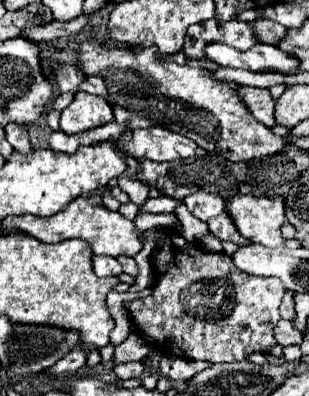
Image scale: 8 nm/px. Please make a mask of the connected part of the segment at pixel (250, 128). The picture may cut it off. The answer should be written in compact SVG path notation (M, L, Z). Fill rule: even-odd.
M85 40L77 50L77 68L85 76L77 90L103 96L113 108L115 120L129 128L151 128L155 124L183 134L209 154L231 162L279 154L285 140L257 122L237 94L235 82L219 82L201 68L179 66L171 58L159 56L155 48L103 48L95 40Z

